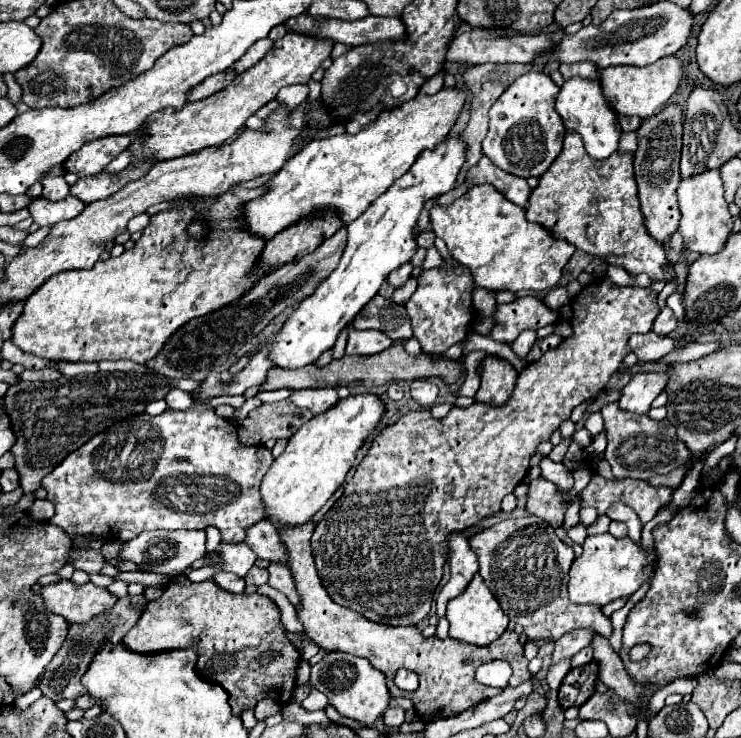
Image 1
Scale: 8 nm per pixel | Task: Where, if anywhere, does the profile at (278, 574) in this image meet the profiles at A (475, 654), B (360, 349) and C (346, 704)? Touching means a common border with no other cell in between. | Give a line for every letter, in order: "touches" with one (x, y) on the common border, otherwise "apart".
A: touches (296, 587)
B: apart
C: apart

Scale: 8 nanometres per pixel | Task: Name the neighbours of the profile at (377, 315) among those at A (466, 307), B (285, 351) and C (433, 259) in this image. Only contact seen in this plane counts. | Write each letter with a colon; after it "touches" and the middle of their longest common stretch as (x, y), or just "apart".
A: touches (407, 314)
B: touches (363, 307)
C: apart

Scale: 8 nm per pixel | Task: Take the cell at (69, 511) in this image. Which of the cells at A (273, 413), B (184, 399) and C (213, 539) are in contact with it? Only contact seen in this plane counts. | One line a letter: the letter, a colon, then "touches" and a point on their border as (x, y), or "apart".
A: touches (247, 446)
B: touches (182, 409)
C: touches (217, 529)

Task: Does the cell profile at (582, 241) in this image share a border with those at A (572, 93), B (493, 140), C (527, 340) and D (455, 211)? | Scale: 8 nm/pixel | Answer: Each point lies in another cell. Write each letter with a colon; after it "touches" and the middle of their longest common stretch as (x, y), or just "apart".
A: touches (585, 148)
B: touches (557, 154)
C: apart
D: touches (547, 230)

